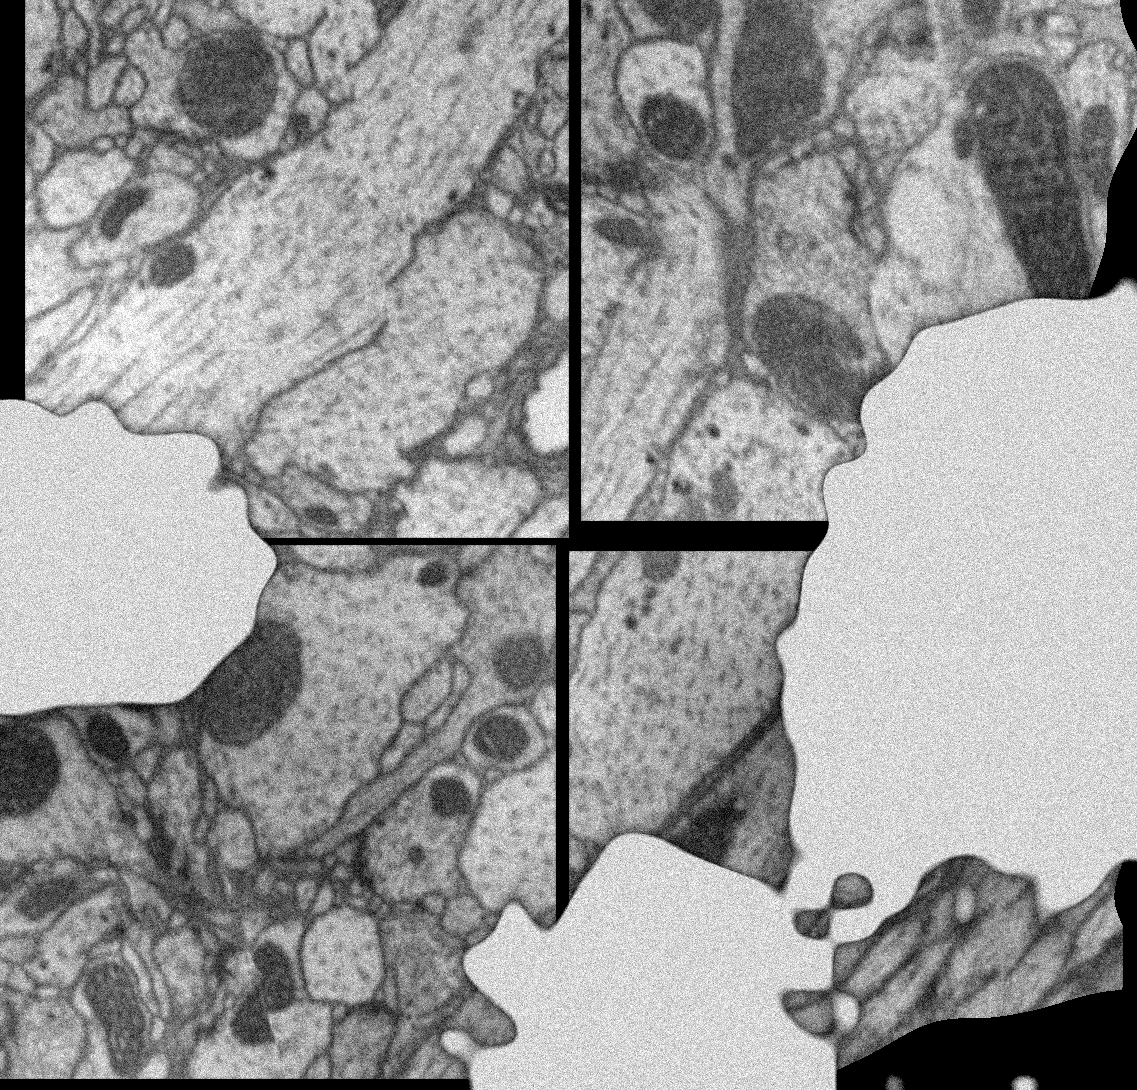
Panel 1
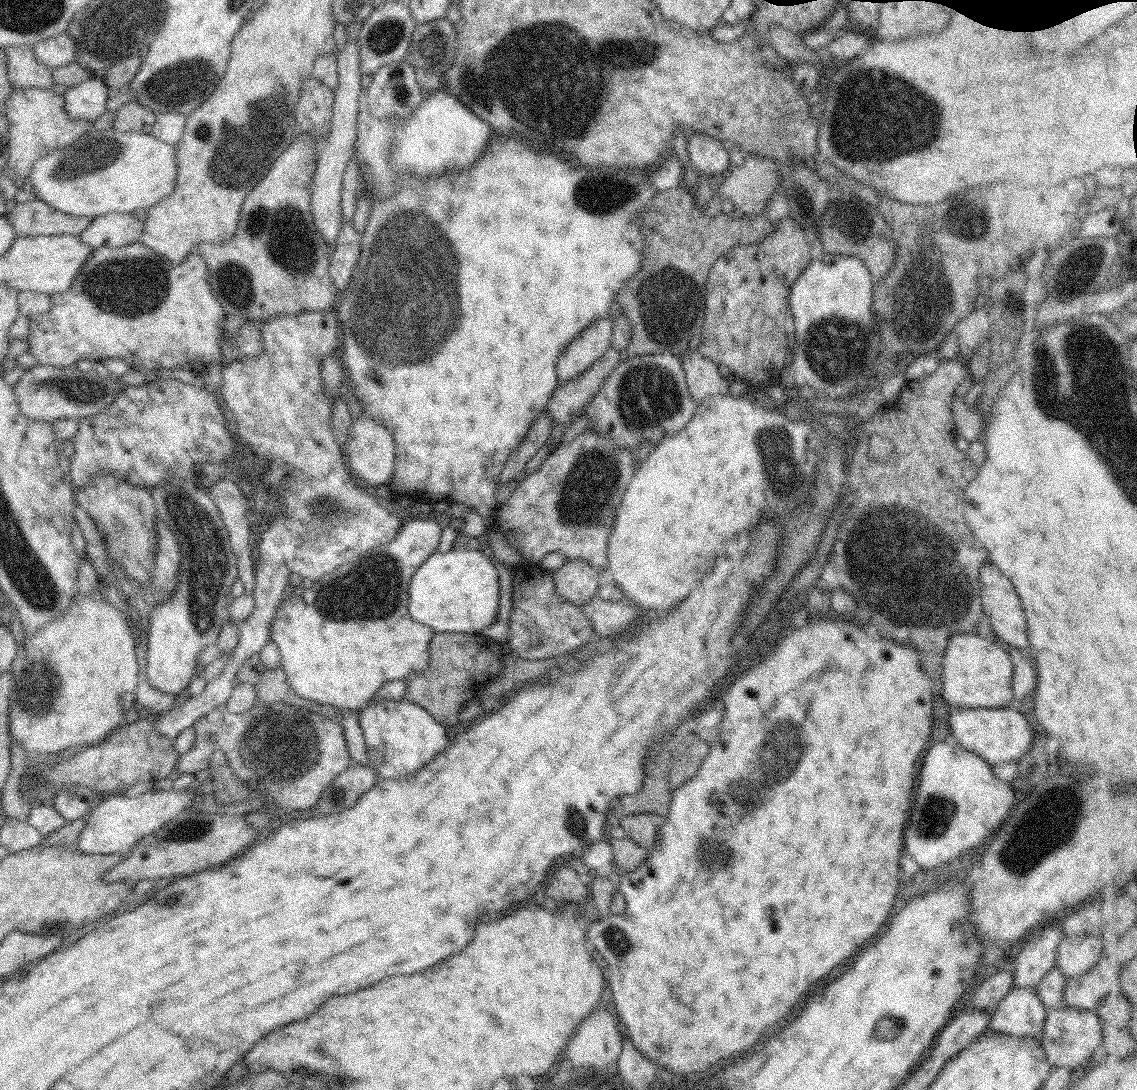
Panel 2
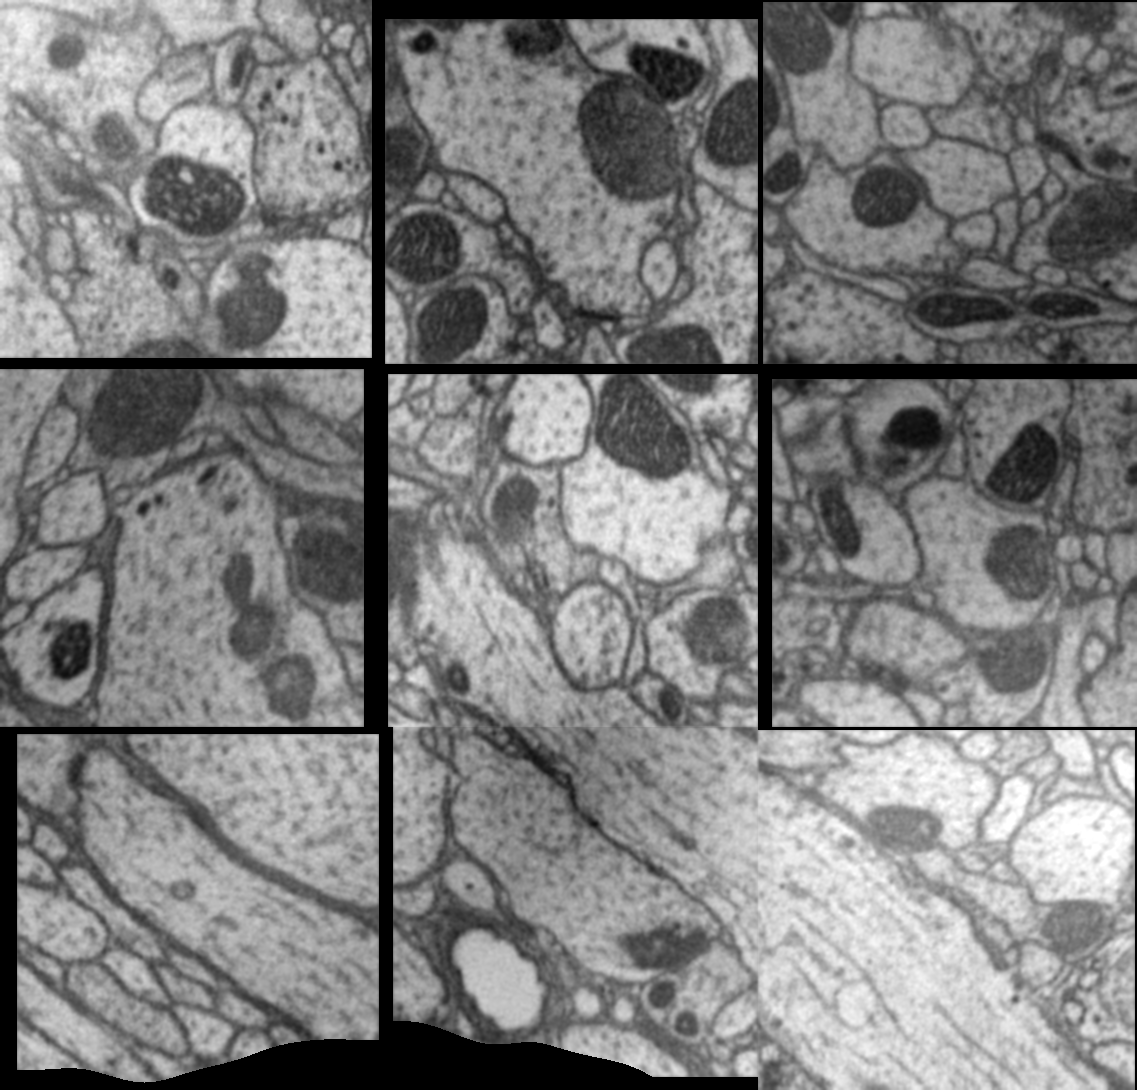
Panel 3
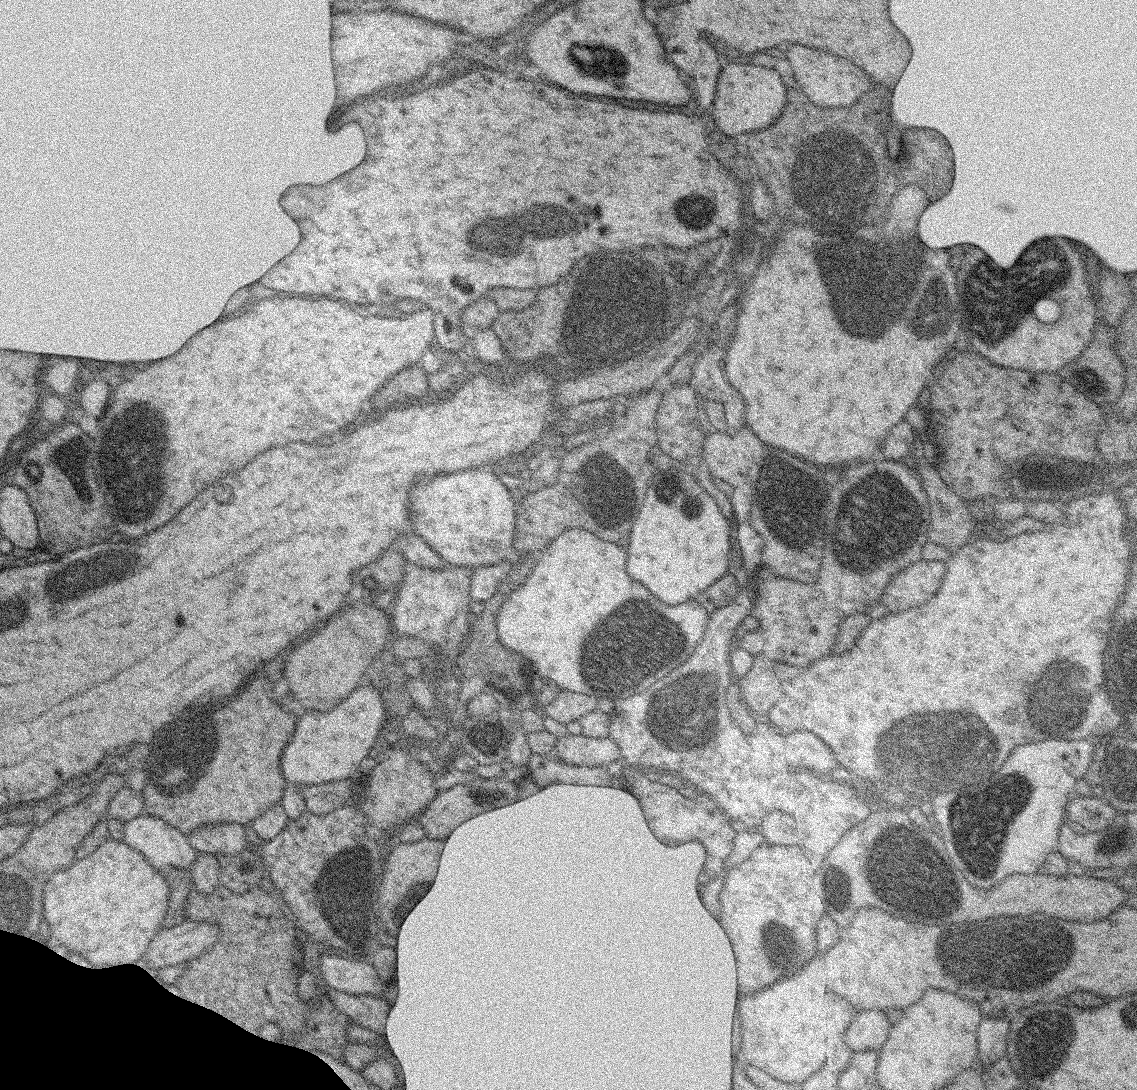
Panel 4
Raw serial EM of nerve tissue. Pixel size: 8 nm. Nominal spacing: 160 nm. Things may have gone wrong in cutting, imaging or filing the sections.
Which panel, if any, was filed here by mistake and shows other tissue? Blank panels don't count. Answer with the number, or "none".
none

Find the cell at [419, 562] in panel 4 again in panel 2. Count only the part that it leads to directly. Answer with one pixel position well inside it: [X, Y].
[353, 729]

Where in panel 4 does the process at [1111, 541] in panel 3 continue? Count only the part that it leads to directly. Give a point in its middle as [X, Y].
[372, 1012]

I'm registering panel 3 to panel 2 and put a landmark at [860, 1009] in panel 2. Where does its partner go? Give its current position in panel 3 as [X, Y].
[166, 828]

